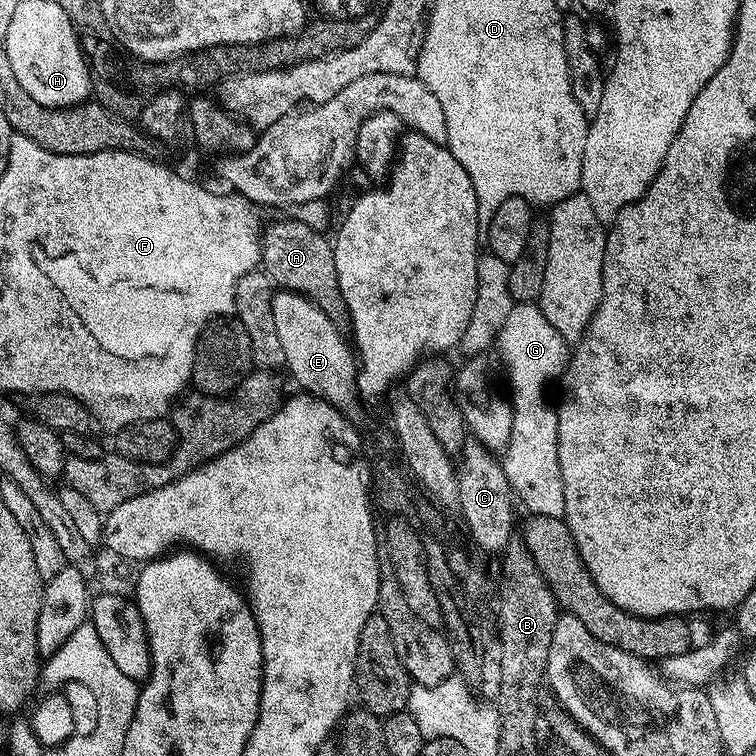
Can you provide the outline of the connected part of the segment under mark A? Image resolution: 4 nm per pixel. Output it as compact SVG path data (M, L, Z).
M295 218L276 220L263 229L260 238L262 268L273 285L289 292L305 296L334 326L341 330L349 327L348 307L342 298L342 286L338 286L338 270L334 266L333 241L324 237L319 228L306 226L306 222Z

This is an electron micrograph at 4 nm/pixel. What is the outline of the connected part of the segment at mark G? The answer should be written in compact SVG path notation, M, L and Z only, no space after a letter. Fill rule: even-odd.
M513 303L495 341L500 348L500 356L508 367L508 384L512 387L510 403L512 405L512 429L510 442L504 447L502 463L504 473L510 482L515 499L522 505L525 513L546 518L561 518L566 510L566 490L562 490L562 466L558 466L558 418L556 408L548 401L548 383L559 381L568 367L570 355L569 341L546 318L546 314L535 303Z

